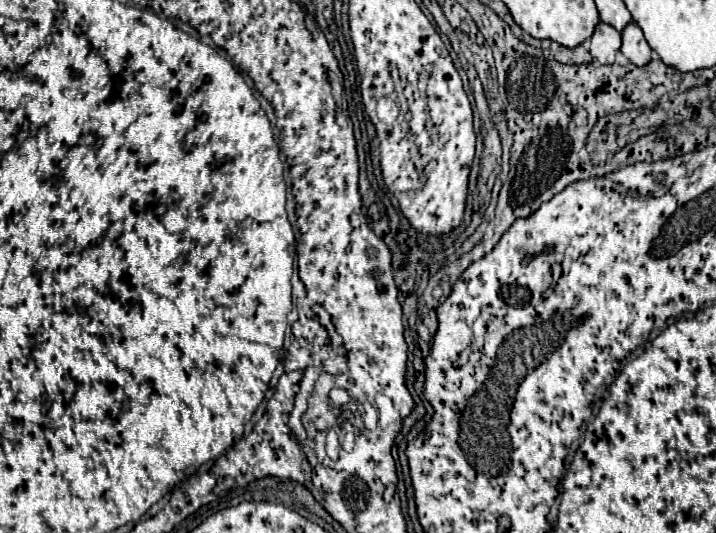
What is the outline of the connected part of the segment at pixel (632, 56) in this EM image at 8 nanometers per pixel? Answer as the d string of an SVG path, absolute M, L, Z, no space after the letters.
M630 22L622 30L622 48L620 50L636 66L646 66L650 62L652 48L648 46L648 42L636 22Z

